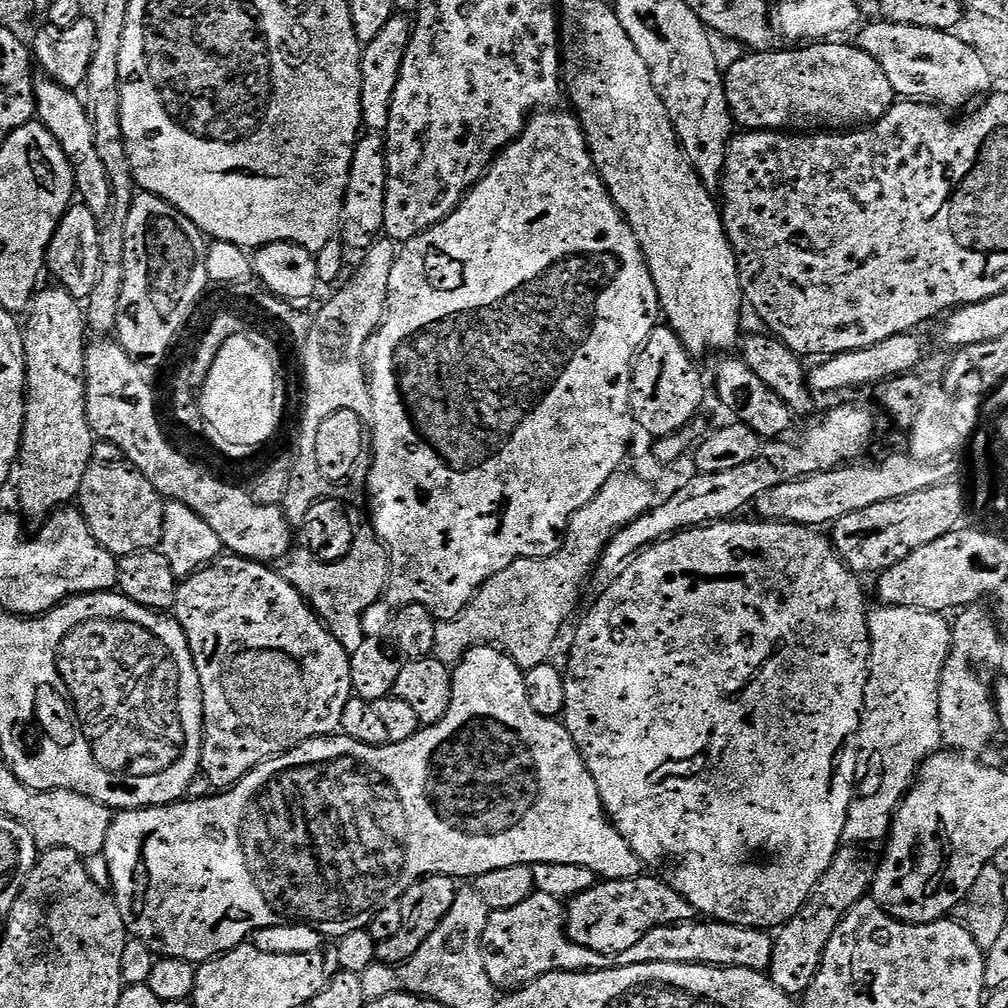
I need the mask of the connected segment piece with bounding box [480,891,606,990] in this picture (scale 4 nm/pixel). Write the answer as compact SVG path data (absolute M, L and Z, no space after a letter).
M533 891L524 901L518 902L516 906L510 906L509 909L489 911L484 929L480 931L480 954L482 966L486 968L490 982L500 990L523 988L530 981L551 972L582 972L603 968L606 964L605 953L595 952L586 946L578 946L568 937L561 901L555 896L537 891Z

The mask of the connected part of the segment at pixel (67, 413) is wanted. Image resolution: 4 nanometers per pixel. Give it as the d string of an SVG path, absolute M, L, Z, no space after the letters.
M41 287L33 296L23 321L24 333L24 433L20 439L20 455L12 470L11 483L16 483L16 496L20 499L19 511L23 519L35 526L43 525L53 512L71 505L80 495L82 478L88 465L93 463L94 433L88 421L86 394L88 382L84 375L86 363L85 313L82 304L67 288Z

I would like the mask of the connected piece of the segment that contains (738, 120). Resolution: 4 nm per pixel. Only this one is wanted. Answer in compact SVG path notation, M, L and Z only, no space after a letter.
M812 42L807 46L788 46L785 52L752 50L744 54L748 56L734 61L728 69L725 67L722 72L722 87L724 89L724 100L728 104L728 110L733 121L744 130L852 130L857 126L867 126L883 118L894 103L894 93L882 67L870 54L863 52L860 47L836 43L840 42Z

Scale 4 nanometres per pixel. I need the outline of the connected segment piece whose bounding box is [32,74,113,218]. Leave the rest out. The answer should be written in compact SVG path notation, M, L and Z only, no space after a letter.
M40 74L40 77L37 75L33 79L32 93L35 96L35 115L39 123L43 124L49 134L58 141L60 149L67 154L68 160L72 163L74 188L79 199L97 218L107 217L113 206L112 186L102 166L102 158L98 158L94 120L85 101L79 100L73 89L57 84L47 74Z

